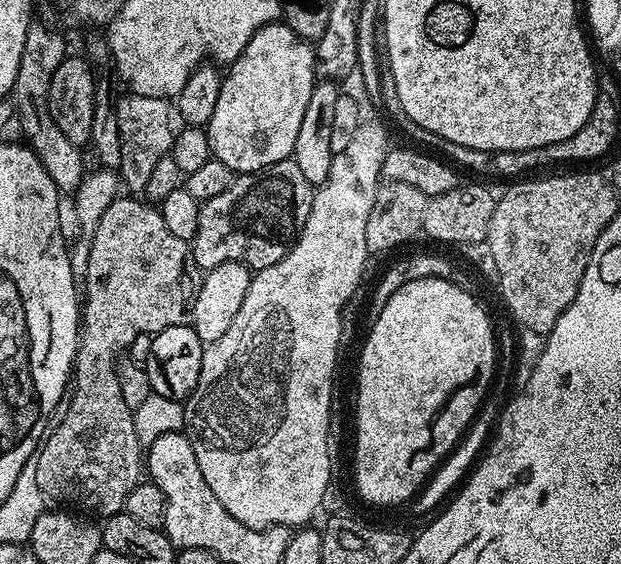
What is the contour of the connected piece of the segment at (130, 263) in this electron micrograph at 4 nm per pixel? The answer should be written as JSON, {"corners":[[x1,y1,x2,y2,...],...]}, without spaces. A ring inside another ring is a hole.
{"corners":[[118,196,114,199,113,203,103,212,98,226,94,229,93,236,89,238,90,255,87,261,86,280,83,285,83,305,79,310,79,337,77,340,77,354,73,358,73,369,71,371,71,393,68,395,67,405,64,407,64,410,66,409,65,415,63,415,61,419,59,419,60,417,56,419,56,422,58,421,57,427,55,427,55,422,52,429,48,431,43,445,38,449,35,455,37,459,37,463,35,464,35,477,39,479,39,488,50,503,60,504,65,508,77,508,73,506,82,506,85,510,94,510,95,513,101,514,100,516,122,513,125,509,125,501,143,478,143,447,139,440,139,436,135,432,135,420,133,419,134,410,127,404,127,400,123,400,123,391,119,388,119,376,117,375,119,357,117,358,117,353,119,353,120,350,121,353,128,351,129,345,132,344,135,336,140,333,154,335,172,326,186,325,189,317,189,308,195,293,195,279,199,274,199,267,197,261,193,258,193,251,190,243,179,240,179,236,174,236,171,231,167,229,167,224,163,224,163,216,161,215,160,209,158,209,156,205,142,200,140,197,125,197,129,198]]}

